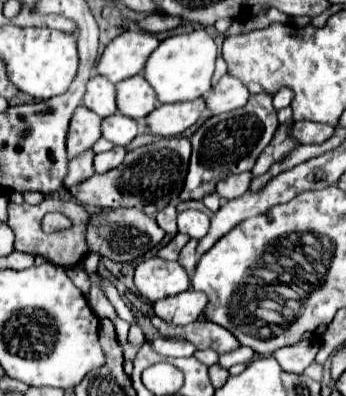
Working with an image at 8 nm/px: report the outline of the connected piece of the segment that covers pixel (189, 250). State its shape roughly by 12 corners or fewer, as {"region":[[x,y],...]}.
{"region":[[190,239],[180,251],[178,263],[188,275],[196,271],[198,241]]}

